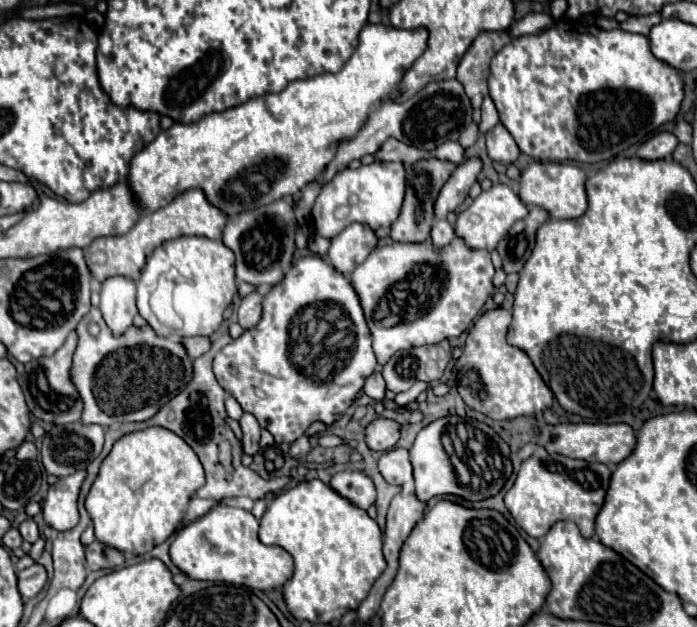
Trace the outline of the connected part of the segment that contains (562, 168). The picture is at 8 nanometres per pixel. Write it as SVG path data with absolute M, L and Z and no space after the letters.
M530 162L526 170L522 170L520 176L520 200L526 206L540 206L544 208L552 218L578 218L584 214L588 200L584 190L586 174L574 164L562 164L562 162Z

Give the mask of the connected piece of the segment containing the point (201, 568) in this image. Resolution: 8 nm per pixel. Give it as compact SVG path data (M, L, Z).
M218 504L202 518L184 526L170 546L170 558L192 580L228 582L256 590L282 588L294 570L292 556L284 548L266 546L258 540L258 520L252 512L226 504Z

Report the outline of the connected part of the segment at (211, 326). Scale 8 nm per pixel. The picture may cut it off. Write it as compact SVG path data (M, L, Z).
M202 236L168 240L148 258L136 288L138 314L158 336L210 336L222 326L224 310L236 294L234 252Z

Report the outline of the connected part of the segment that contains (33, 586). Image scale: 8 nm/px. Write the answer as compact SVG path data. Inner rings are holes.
M34 564L34 566L18 572L16 576L18 576L18 590L24 600L34 598L46 584L46 570L40 564Z

